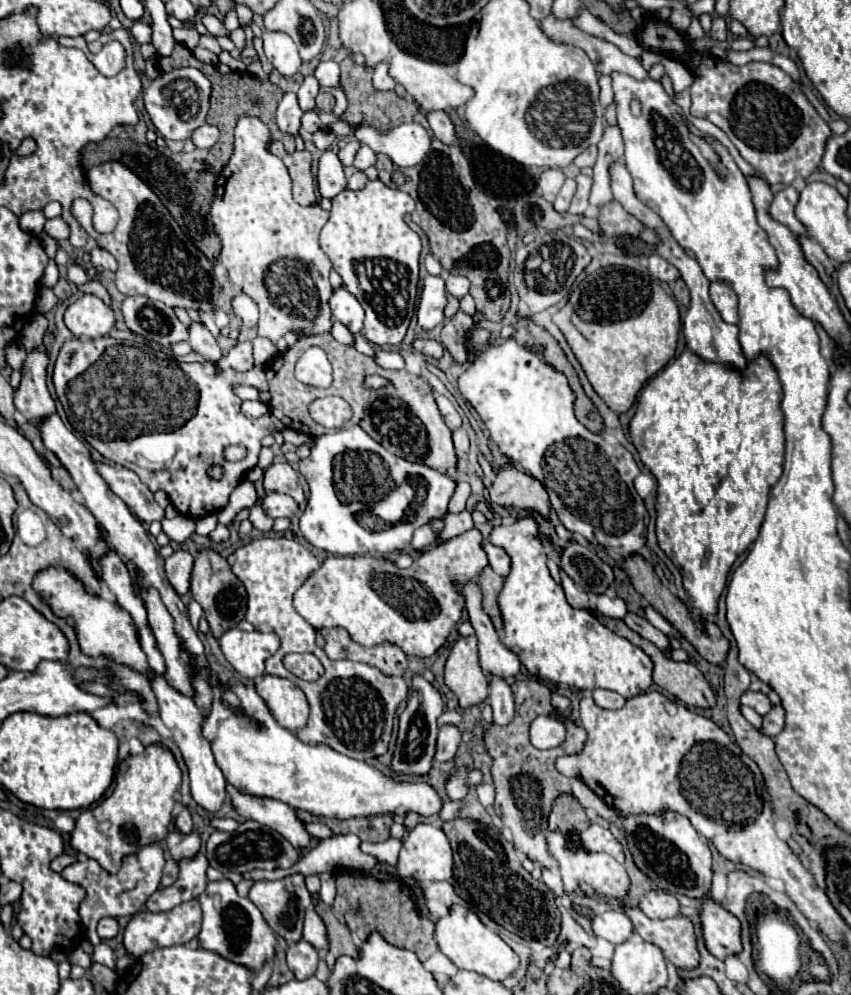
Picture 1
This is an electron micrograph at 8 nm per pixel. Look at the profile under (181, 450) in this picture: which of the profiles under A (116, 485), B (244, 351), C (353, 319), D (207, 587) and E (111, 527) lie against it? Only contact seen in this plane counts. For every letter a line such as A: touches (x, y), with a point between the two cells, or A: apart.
A: touches (137, 476)
B: touches (229, 368)
C: apart
D: apart
E: touches (84, 440)

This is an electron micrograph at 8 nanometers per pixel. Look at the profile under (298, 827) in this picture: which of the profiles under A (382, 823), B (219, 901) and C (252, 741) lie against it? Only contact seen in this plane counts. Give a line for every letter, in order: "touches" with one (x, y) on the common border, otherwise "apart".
A: touches (299, 817)
B: apart
C: touches (261, 797)

